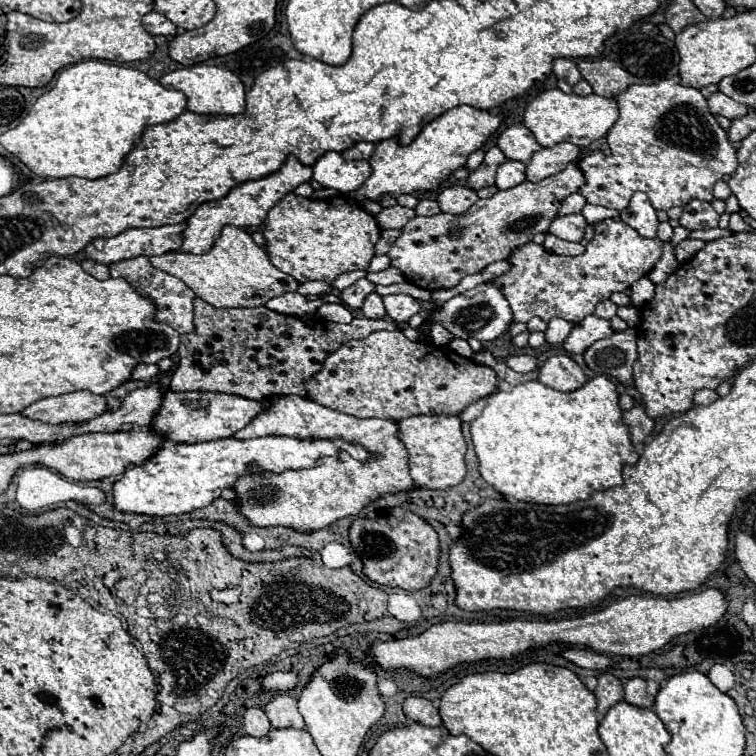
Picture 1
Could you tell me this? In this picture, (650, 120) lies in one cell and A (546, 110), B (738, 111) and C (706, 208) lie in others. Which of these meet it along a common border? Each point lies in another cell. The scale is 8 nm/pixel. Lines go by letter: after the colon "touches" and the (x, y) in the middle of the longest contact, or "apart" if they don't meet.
A: touches (617, 115)
B: touches (708, 108)
C: touches (697, 198)

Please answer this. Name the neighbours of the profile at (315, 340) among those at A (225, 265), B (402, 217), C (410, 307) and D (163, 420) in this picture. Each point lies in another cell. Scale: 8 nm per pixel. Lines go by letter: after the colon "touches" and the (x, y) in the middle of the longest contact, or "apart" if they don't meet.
A: touches (227, 307)
B: apart
C: touches (394, 321)
D: touches (218, 392)

